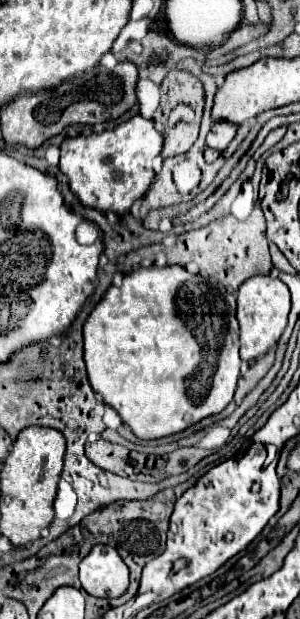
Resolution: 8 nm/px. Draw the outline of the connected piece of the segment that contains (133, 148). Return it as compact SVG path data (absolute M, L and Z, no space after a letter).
M140 114L118 124L114 130L102 134L66 138L60 144L60 170L70 180L70 190L78 196L82 206L124 214L134 200L142 198L154 180L152 160L162 150L162 134L154 128L154 122L144 120Z

